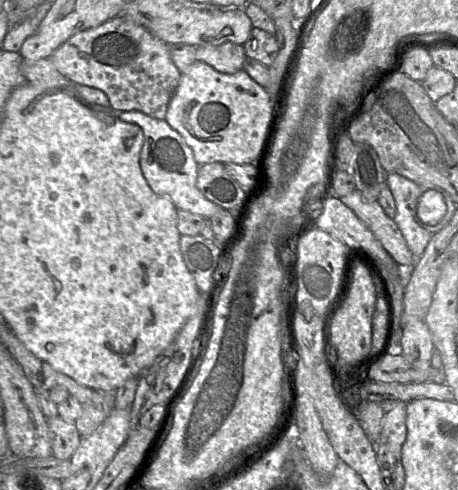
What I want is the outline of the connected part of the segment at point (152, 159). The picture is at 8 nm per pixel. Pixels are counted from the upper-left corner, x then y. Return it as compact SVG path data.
M136 110L115 112L122 121L136 124L143 131L144 141L139 163L143 176L154 193L168 197L177 209L186 210L204 218L211 218L216 213L226 210L208 200L198 189L197 177L200 165L195 160L192 149L166 119L155 119Z

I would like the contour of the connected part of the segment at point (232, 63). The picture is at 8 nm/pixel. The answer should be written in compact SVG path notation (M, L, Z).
M231 42L217 46L195 47L197 61L205 62L225 74L234 74L242 70L247 57L242 45Z

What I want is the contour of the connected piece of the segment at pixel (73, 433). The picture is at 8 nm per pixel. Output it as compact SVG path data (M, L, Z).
M59 416L47 419L52 455L60 460L69 460L79 446L81 436L75 422L66 422Z

